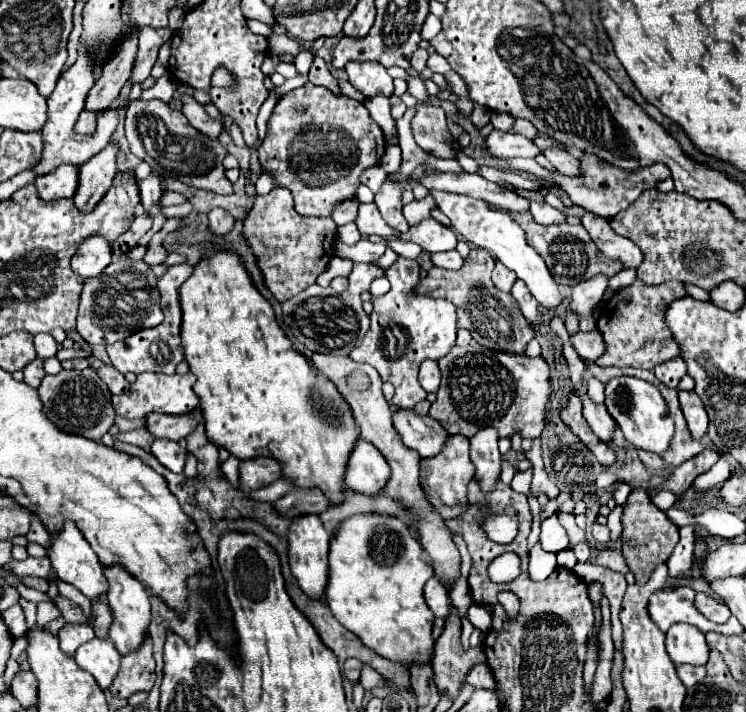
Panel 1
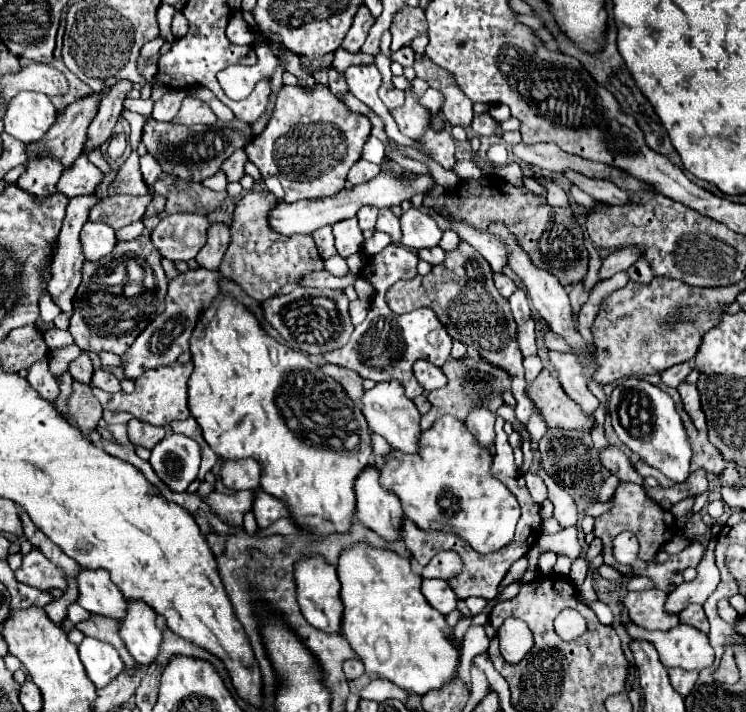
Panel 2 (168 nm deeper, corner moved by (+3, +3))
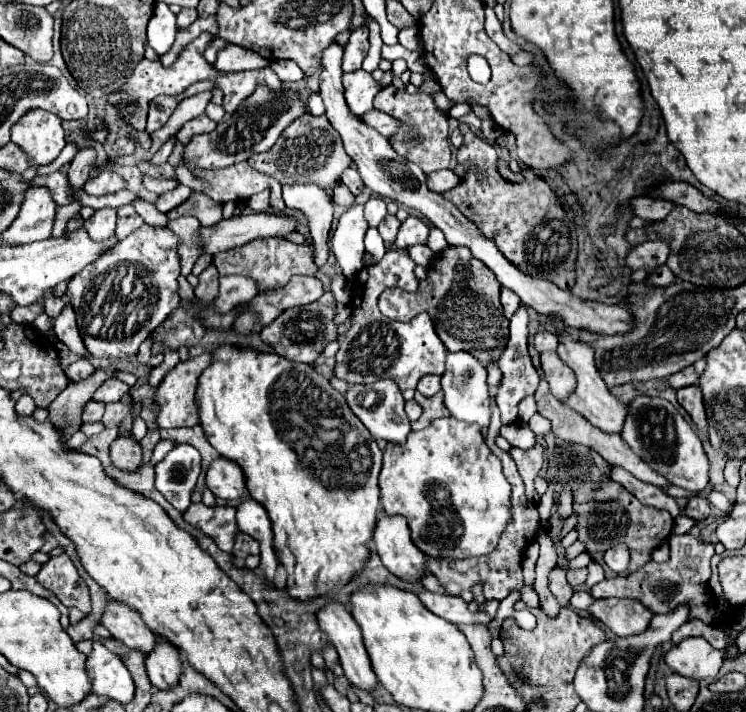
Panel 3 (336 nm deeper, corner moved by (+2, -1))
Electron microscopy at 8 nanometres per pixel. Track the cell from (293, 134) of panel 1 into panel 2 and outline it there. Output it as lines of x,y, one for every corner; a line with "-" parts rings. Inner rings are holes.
317,83
313,89
285,85
277,95
271,121
267,123
267,127
257,137
251,139
245,153
247,153
249,161
257,165
263,179
273,175
281,181
281,187
285,191
283,201
295,203
299,199
329,197
329,195
335,195
337,191
341,191
345,187
347,173
349,173
351,165
357,159
361,159
361,151
363,151
363,145
369,139
369,135
371,135
369,119
361,113
353,113
351,109
347,109
347,105
343,105
327,89
327,85

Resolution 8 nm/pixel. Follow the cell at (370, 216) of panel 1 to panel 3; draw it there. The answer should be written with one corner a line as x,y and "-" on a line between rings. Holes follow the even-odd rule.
378,197
378,199
370,199
366,203
364,217
366,217
366,221
368,221
370,227
378,227
378,223
384,219
384,215
386,215
386,203
384,203
384,199

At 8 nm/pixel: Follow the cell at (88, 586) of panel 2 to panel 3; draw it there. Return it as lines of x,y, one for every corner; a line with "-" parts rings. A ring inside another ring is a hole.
110,601
102,617
102,625
112,633
114,639
122,641
126,647
136,649
144,655
154,651
156,635
146,627
146,623
138,613
128,609
128,605

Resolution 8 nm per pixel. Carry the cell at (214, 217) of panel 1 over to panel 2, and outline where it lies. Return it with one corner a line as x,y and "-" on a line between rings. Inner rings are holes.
223,221
211,223
207,227
207,243
203,245
203,249
197,253
197,263
205,269
217,269
227,245
231,243
231,233
229,233
229,225

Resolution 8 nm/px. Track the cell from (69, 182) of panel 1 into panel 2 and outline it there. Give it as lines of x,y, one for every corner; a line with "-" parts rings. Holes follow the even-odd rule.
79,155
75,159
75,165
71,165
71,169
65,169
61,173
57,193
67,195
69,199
77,195
89,195
97,189
101,179
103,173
87,159
87,155

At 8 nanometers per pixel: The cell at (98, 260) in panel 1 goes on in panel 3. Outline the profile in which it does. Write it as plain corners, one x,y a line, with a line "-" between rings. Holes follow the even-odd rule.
112,207
96,209
94,215
84,223
84,227
88,229
92,241
106,241
108,237
114,235
114,227
116,227
116,209
112,209

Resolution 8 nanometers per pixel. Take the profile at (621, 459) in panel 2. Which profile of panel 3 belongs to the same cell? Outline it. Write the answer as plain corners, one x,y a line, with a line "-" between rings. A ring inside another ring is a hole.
614,467
610,479
616,481
616,483
620,483
624,489
628,489
636,499
642,501
642,505
656,507
656,509
666,509
672,517
680,515
680,507
678,507
678,503
676,503
674,497
668,497
662,489
636,479
632,473
628,473
628,471
620,469
620,467

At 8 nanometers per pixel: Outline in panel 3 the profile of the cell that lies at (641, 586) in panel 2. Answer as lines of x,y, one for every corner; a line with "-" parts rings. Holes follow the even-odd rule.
576,591
576,593
572,595
572,599
570,599
570,605
572,605
574,609
578,609
578,611
584,611
592,601
594,601
594,599
592,599
586,591

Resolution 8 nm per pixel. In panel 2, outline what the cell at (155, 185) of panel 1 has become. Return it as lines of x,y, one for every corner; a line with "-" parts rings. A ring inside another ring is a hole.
145,155
145,157
141,157
141,173
143,173
143,179
145,179
149,191
153,191
153,185
159,181
163,171
161,171
159,163
151,155

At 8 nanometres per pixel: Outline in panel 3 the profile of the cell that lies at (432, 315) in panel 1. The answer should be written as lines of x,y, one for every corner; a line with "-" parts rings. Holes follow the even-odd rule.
388,249
384,259
378,265
368,265
358,273
356,285
354,285
354,293
352,293
352,317
350,317
350,329
346,333
338,335
338,343
340,343
340,351
336,353
336,367
334,367
334,377
346,381
348,385
354,383
374,383
378,379
392,379
396,381
396,385
406,391
406,389
416,389
416,383
424,377
424,375
442,375
444,373
444,361
448,351
444,349
444,343
440,341
440,337
434,331
434,325
430,321
430,317
426,313
416,315
412,321
408,323
400,323
400,321
392,321
388,317
384,317
378,309
378,297
384,289
402,289
402,291
416,291
418,289
418,281
414,277
414,261
410,259
410,255
404,249

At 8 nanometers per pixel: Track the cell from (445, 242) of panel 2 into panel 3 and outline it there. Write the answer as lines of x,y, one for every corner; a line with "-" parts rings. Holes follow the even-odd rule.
432,227
432,229
430,229
430,235
428,235
426,245
428,245
434,253
440,253
440,251
444,251
444,249
448,247
448,243
446,243
446,239
444,239
442,231
440,231
440,229
436,229
436,227

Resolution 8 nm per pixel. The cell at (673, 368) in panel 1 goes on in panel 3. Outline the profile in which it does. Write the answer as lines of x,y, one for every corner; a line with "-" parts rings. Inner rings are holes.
688,367
688,369
682,369
680,373
674,373
672,377
668,377
668,383
674,387
674,389
682,389
682,387
688,387
692,383
698,381
698,373
694,367

